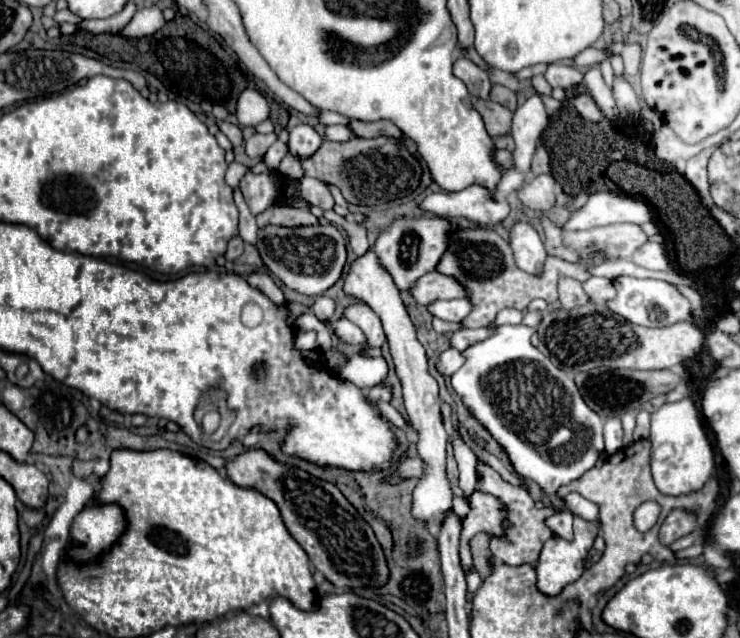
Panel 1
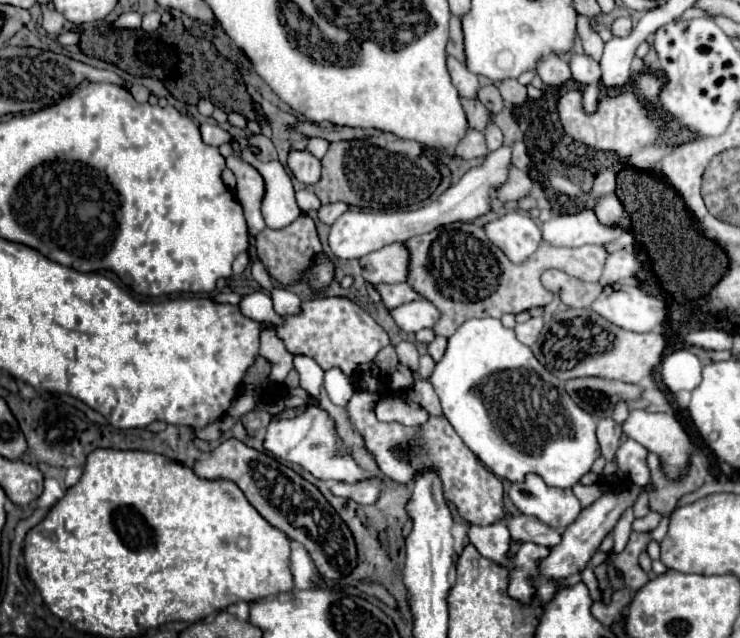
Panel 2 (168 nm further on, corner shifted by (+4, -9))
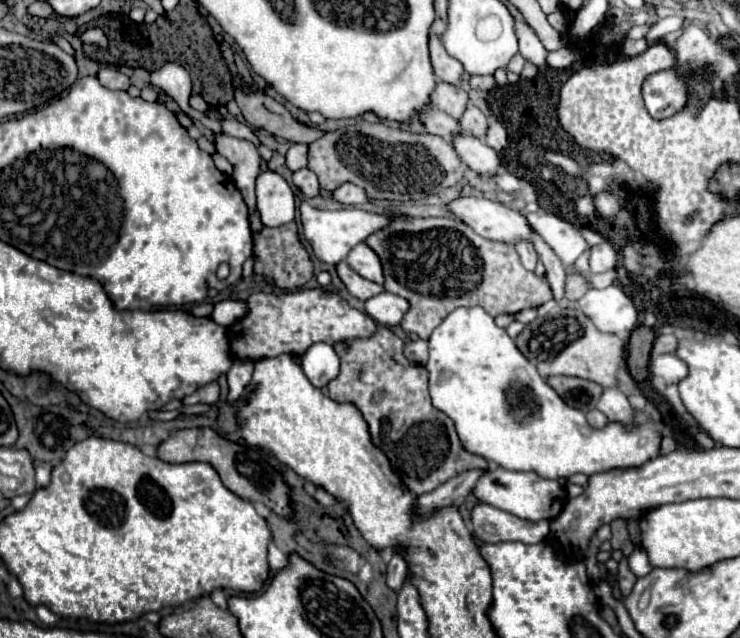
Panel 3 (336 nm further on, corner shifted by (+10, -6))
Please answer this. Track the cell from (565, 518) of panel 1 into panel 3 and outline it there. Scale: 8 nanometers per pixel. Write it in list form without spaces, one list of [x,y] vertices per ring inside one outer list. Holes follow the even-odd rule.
[[[477,503],[471,509],[471,523],[473,523],[473,537],[483,543],[501,543],[501,541],[539,543],[549,535],[547,519],[527,523],[527,520],[485,503]]]

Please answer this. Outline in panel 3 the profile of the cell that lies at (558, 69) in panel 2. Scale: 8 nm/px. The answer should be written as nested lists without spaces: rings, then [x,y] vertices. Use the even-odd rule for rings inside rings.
[[[509,7],[511,15],[515,17],[515,31],[517,31],[517,39],[519,39],[519,53],[535,63],[537,67],[545,65],[545,57],[547,57],[547,49],[541,45],[541,41],[537,39],[537,35],[533,33],[533,29],[523,21],[523,17],[517,13],[517,9]]]

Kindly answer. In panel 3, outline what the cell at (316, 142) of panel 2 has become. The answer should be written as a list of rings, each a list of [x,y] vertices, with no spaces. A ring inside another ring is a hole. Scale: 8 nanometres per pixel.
[[[293,143],[293,145],[289,147],[285,159],[287,159],[287,169],[289,169],[291,173],[307,167],[307,151],[309,151],[309,147],[307,147],[307,145],[301,145],[301,143]]]

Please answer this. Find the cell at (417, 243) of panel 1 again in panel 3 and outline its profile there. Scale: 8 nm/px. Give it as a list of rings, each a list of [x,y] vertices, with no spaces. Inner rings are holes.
[[[359,243],[357,247],[353,247],[353,251],[349,251],[349,255],[345,257],[345,261],[361,277],[365,277],[365,279],[369,279],[373,283],[379,283],[379,285],[383,283],[381,261],[377,259],[377,255],[365,243]]]

